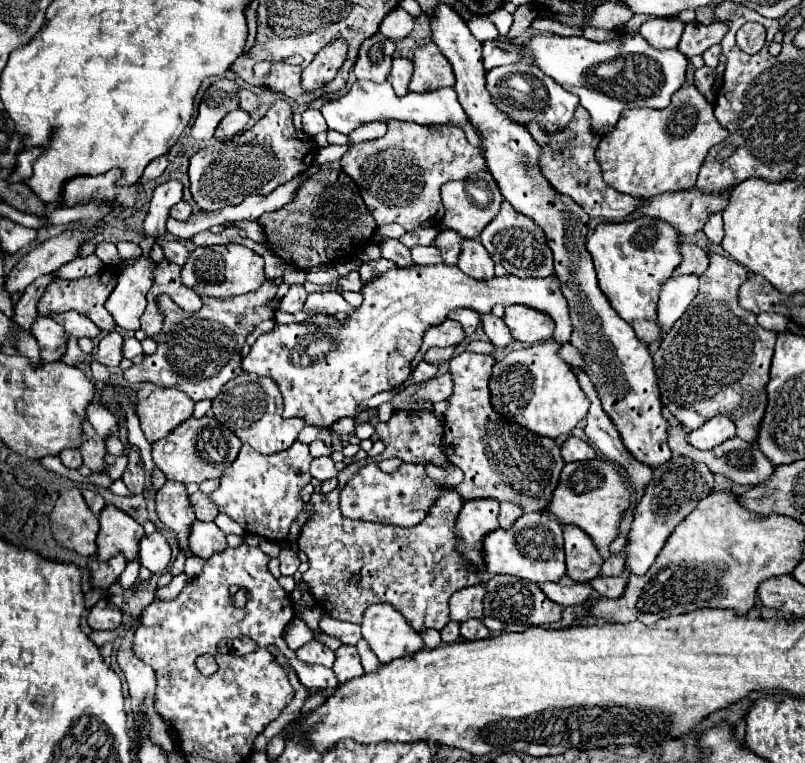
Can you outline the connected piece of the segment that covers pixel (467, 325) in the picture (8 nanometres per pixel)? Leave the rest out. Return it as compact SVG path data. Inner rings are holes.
M454 309L454 311L450 311L448 317L458 321L464 327L466 337L470 337L476 331L476 327L480 325L480 313L472 311L472 309Z

